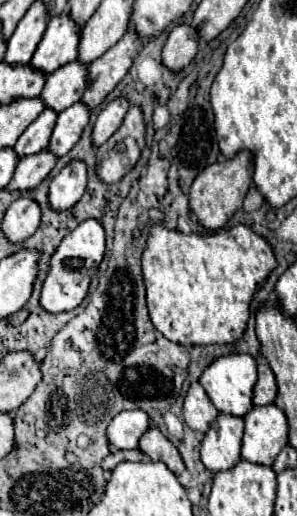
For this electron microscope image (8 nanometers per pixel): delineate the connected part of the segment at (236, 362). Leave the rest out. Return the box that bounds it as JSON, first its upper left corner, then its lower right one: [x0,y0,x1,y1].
[200,353,258,417]

